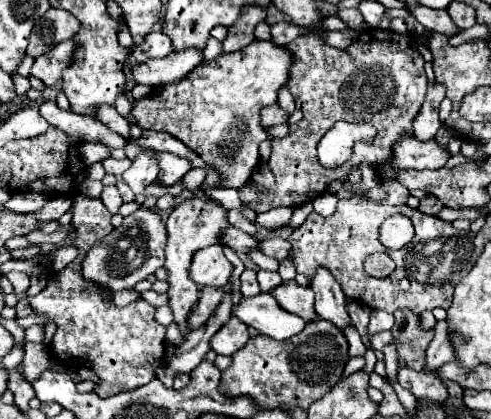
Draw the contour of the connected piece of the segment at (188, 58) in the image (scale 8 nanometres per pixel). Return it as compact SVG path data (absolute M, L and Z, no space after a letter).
M187 48L181 52L173 52L161 60L149 60L143 64L135 64L131 68L135 82L139 84L171 84L187 78L195 66L203 62L203 52L197 48Z

